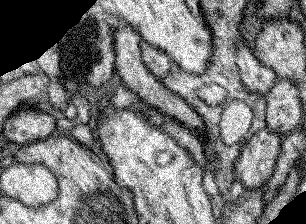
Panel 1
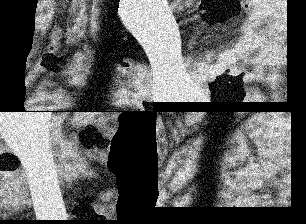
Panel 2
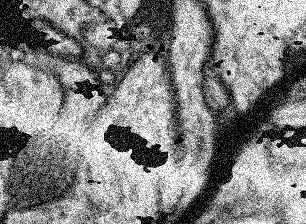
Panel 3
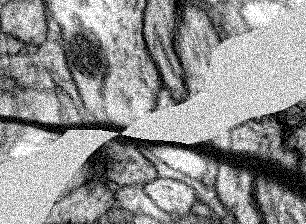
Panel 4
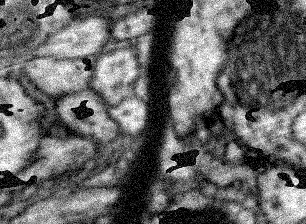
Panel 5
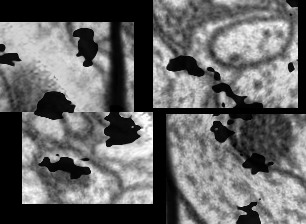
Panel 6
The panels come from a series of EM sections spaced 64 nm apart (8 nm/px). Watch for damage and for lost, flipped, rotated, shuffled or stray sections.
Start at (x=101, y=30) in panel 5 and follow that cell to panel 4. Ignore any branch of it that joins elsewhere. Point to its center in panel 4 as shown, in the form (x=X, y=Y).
(x=91, y=201)

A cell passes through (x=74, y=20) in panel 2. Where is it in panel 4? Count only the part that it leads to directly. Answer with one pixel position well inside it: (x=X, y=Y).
(x=132, y=196)

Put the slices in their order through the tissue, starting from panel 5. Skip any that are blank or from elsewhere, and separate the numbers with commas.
5, 1, 3, 4, 6, 2

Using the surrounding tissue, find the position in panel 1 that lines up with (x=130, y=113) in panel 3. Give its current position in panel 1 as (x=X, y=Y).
(x=125, y=151)

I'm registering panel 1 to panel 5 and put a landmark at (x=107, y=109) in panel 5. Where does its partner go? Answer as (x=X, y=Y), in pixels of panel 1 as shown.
(x=276, y=83)

